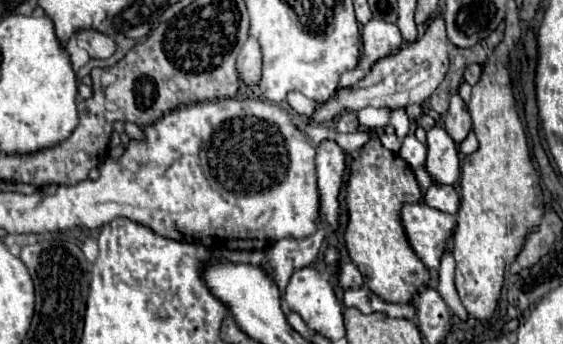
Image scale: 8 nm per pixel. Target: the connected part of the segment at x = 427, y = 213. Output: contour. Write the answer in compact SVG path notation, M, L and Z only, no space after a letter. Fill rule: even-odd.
M406 203L400 209L400 221L418 259L428 269L438 269L442 249L446 247L448 235L456 225L456 217L432 209L426 203Z

